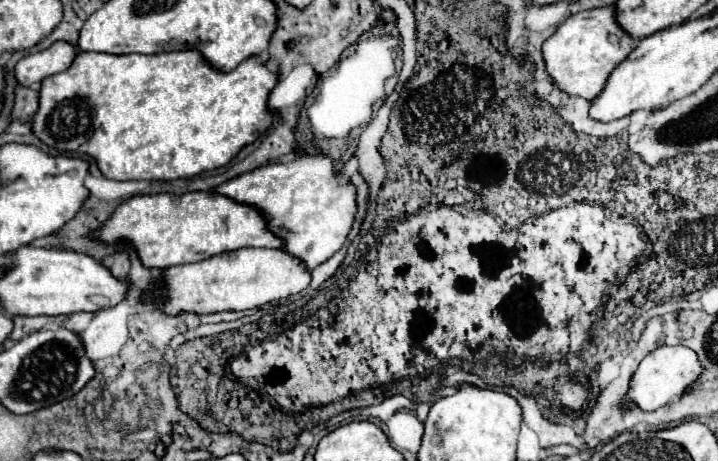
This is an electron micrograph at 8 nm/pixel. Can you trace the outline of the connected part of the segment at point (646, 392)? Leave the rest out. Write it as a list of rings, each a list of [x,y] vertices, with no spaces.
[[[658,346],[654,352],[650,352],[634,372],[628,388],[628,402],[642,412],[654,412],[678,398],[682,398],[698,380],[702,374],[702,364],[692,348],[686,346]]]

